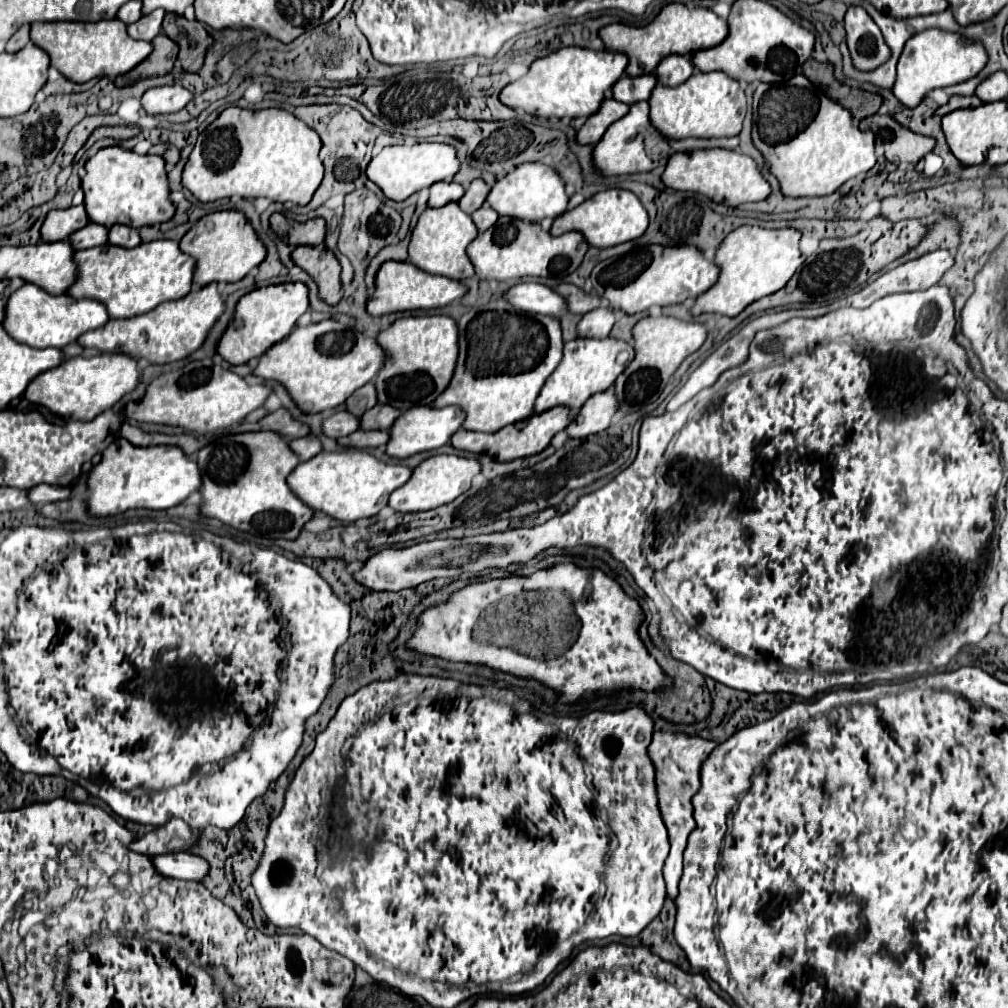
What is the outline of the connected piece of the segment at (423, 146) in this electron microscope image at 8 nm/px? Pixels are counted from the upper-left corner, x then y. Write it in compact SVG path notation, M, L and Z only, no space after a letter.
M417 143L417 145L399 145L399 147L383 147L379 155L375 155L367 165L367 177L383 191L383 195L391 201L403 201L419 189L431 187L437 181L451 181L459 171L459 161L455 155L455 147L445 143Z

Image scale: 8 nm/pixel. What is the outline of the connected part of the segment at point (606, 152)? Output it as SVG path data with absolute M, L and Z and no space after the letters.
M647 101L633 103L627 111L627 117L621 117L607 129L603 135L603 141L599 141L593 147L593 165L595 169L605 175L631 175L631 173L643 173L643 171L653 171L661 161L667 161L673 153L687 153L695 149L737 149L739 137L727 137L727 139L681 139L681 141L669 141L661 133L657 133L651 123L649 123L649 105Z

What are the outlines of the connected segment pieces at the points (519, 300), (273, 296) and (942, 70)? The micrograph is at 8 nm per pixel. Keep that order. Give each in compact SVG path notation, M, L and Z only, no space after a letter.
M523 281L511 285L507 291L503 291L503 299L515 305L515 309L527 313L543 313L559 317L561 313L567 311L567 303L553 289L535 281Z
M281 283L255 289L237 301L235 315L217 343L217 353L231 365L243 365L249 359L257 359L269 347L283 341L307 309L309 297L307 287L303 283Z
M927 29L917 35L913 35L907 45L903 47L903 53L897 63L897 77L893 85L893 95L905 105L915 107L921 103L921 99L937 87L949 87L963 83L971 77L975 77L987 63L987 51L981 43L969 41L967 37L959 33L945 33L941 29Z

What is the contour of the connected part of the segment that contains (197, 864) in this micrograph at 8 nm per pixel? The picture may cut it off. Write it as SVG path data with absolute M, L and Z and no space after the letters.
M169 853L153 857L153 865L165 877L201 883L209 875L209 863L193 853Z

